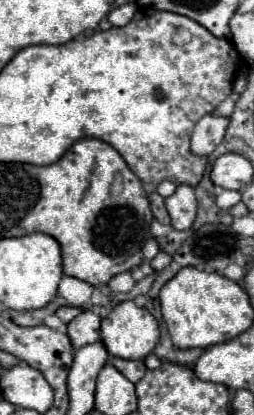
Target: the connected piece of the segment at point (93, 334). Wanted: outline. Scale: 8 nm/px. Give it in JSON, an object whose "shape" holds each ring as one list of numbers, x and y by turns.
{"shape":[[84,311,68,323,68,337,74,349,100,341,100,317,92,311]]}

